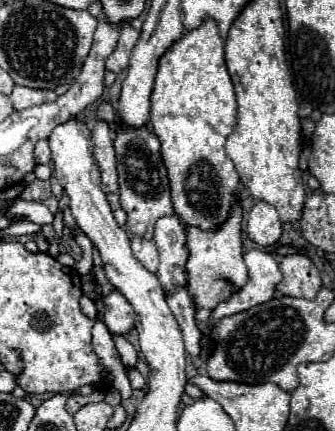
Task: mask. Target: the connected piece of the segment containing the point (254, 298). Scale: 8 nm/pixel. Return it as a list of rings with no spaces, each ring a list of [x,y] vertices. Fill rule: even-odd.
[[[251,250],[245,254],[245,264],[249,270],[247,284],[239,292],[235,292],[227,302],[221,302],[213,310],[211,318],[221,320],[225,316],[245,312],[247,308],[253,308],[273,298],[275,286],[283,280],[277,260],[265,250]]]

